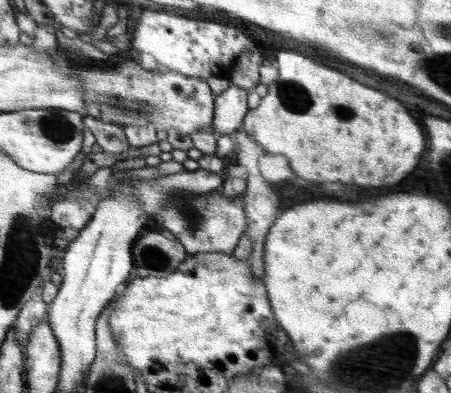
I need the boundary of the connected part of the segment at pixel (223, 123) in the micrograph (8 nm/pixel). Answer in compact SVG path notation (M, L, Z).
M230 83L227 90L215 96L214 130L216 136L232 134L243 124L243 119L249 112L246 89Z

